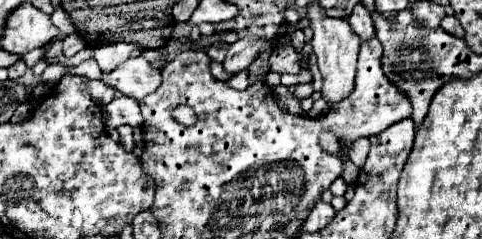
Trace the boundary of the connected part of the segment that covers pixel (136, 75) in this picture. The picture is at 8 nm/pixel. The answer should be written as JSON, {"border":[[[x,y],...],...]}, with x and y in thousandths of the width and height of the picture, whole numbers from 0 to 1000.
{"border":[[[278,238],[241,280],[232,305],[216,305],[212,339],[253,397],[295,423],[303,397],[320,389],[336,347],[336,305],[320,289],[299,238]]]}

